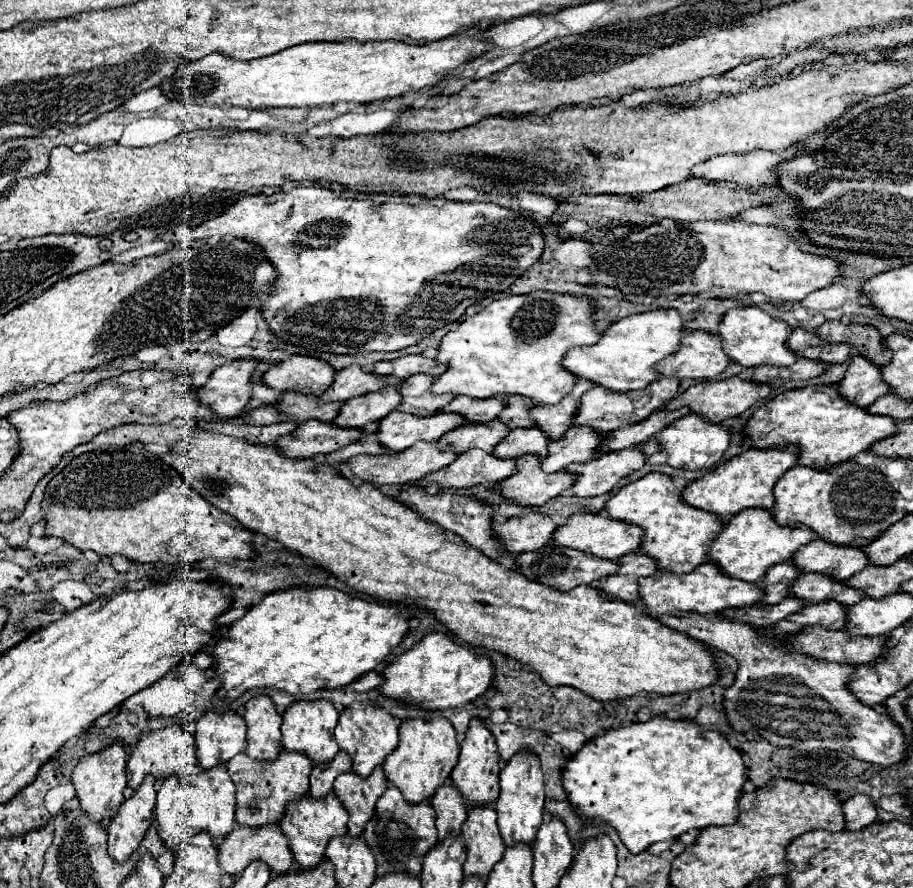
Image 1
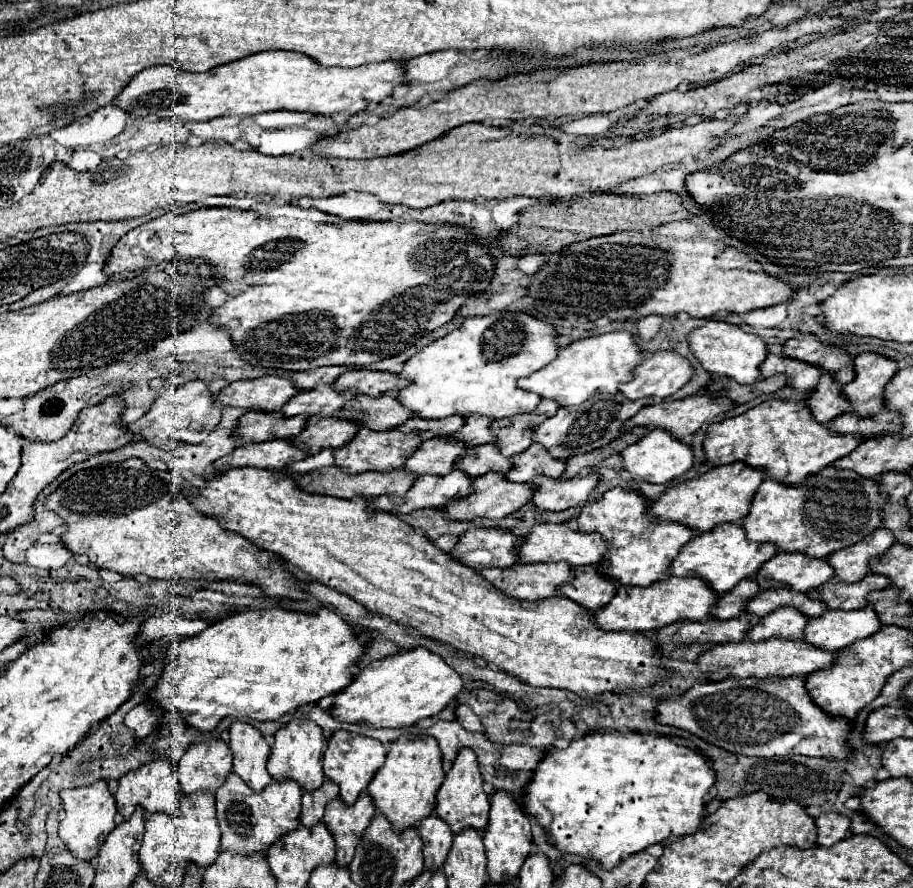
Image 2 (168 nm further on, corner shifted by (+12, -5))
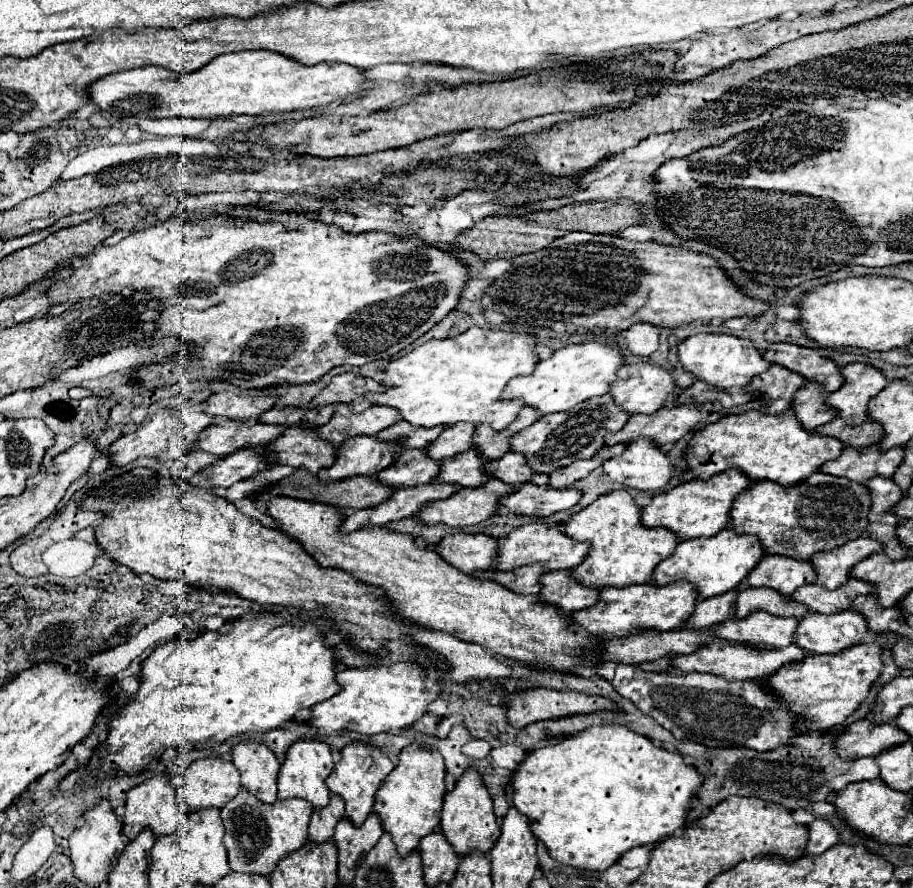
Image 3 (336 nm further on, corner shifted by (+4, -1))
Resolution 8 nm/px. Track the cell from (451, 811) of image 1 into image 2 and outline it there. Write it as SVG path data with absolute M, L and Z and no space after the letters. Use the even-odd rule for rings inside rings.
M437 815L425 817L419 825L419 835L423 837L423 855L425 855L425 869L439 869L453 843L453 833L447 823Z

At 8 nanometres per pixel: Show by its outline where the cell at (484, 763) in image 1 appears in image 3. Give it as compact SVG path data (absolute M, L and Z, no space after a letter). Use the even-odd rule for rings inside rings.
M467 771L455 785L451 793L445 795L443 809L441 809L441 831L445 839L453 845L455 853L459 857L469 855L471 851L487 853L493 849L495 841L499 839L501 829L497 827L497 819L493 815L493 803L491 797L481 781L481 775L477 771Z

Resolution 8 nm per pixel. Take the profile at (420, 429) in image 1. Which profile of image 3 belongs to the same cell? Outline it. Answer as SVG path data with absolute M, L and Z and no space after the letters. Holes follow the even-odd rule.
M359 435L347 439L335 451L335 463L327 469L319 471L319 479L323 481L343 481L355 475L369 475L387 469L391 461L399 453L395 443L379 443L375 437Z

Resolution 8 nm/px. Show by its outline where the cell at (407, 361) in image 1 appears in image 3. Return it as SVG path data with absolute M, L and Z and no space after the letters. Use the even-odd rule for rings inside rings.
M343 373L343 375L337 375L329 383L329 387L325 387L309 403L309 407L323 407L323 405L329 405L329 403L347 403L355 411L363 411L367 407L363 393L381 391L381 389L383 389L383 385L373 381L373 379L367 379L367 377L361 377L361 375L355 375L355 373Z

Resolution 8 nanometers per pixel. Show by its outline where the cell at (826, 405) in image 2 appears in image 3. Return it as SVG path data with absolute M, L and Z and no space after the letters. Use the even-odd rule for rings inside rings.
M805 383L791 399L791 409L797 417L797 421L807 429L813 431L819 425L829 423L831 419L837 417L837 413L825 405L827 393L813 383Z

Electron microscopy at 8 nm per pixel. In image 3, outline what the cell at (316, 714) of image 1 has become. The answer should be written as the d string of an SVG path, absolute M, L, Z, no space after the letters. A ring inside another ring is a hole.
M303 739L303 741L293 743L289 747L289 751L287 751L285 763L279 769L279 779L277 779L279 799L299 797L299 799L309 801L315 809L325 807L329 803L329 799L331 799L331 793L329 793L329 789L325 785L325 779L331 773L331 769L333 769L333 757L331 757L329 745L325 745L321 741L315 741L315 739Z

